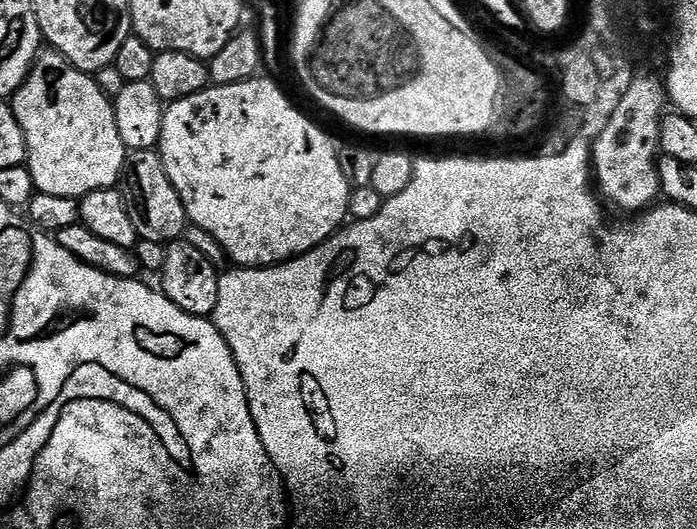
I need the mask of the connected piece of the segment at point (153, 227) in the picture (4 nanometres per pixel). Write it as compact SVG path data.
M129 151L128 159L124 161L122 195L130 222L134 222L134 230L141 240L158 242L167 246L179 241L183 237L185 228L189 227L188 215L174 186L166 178L166 170L160 161L159 151Z

